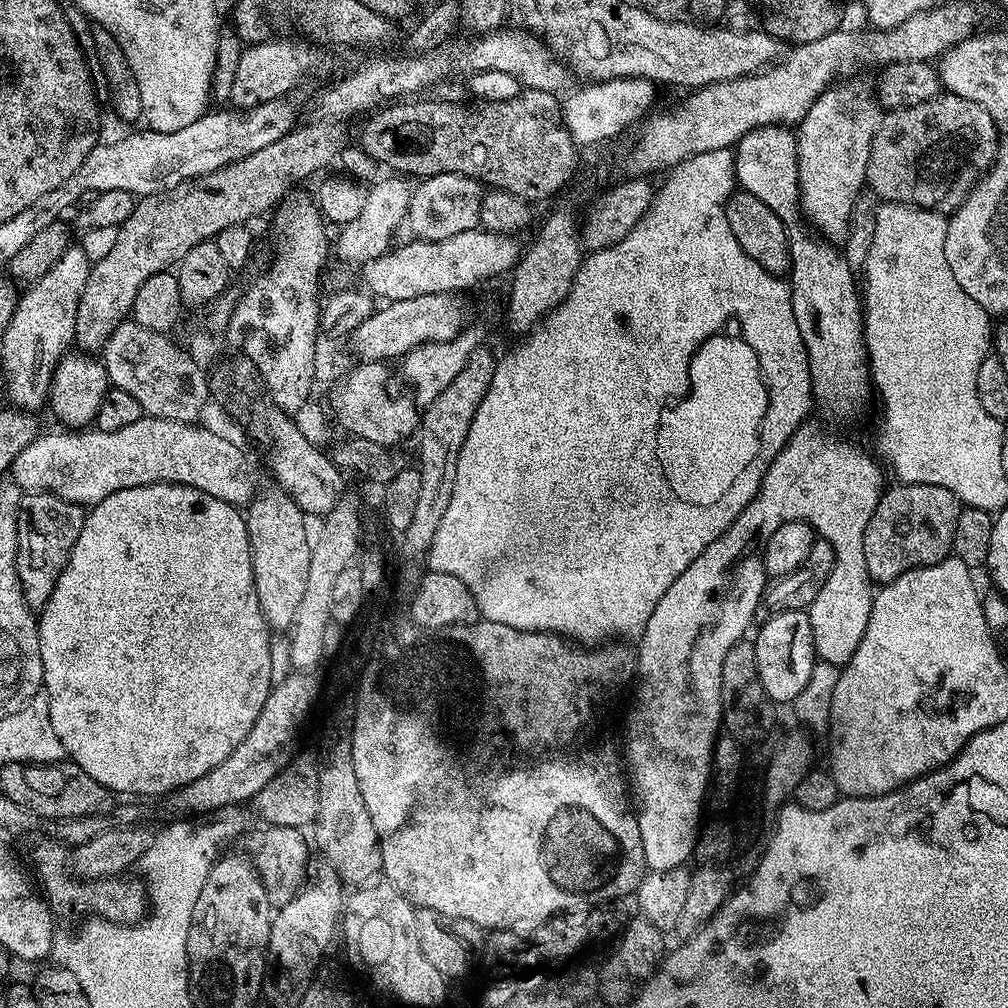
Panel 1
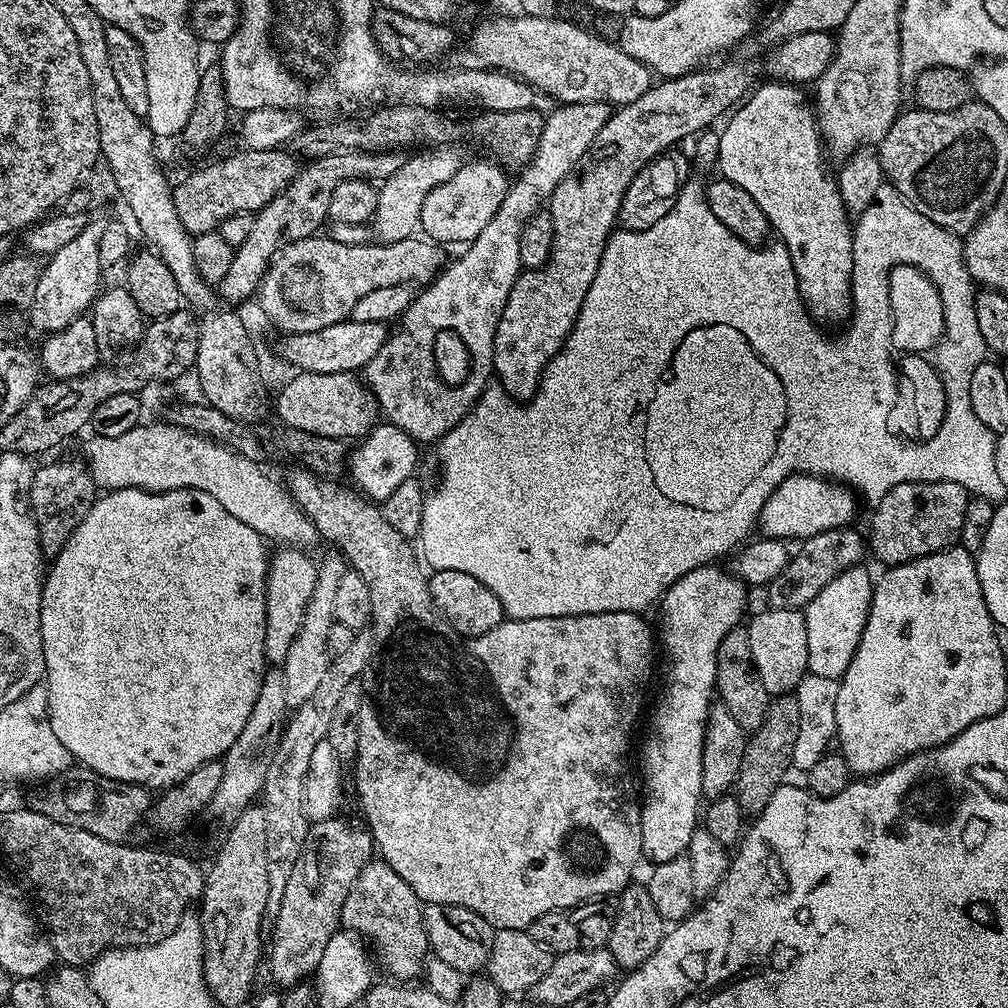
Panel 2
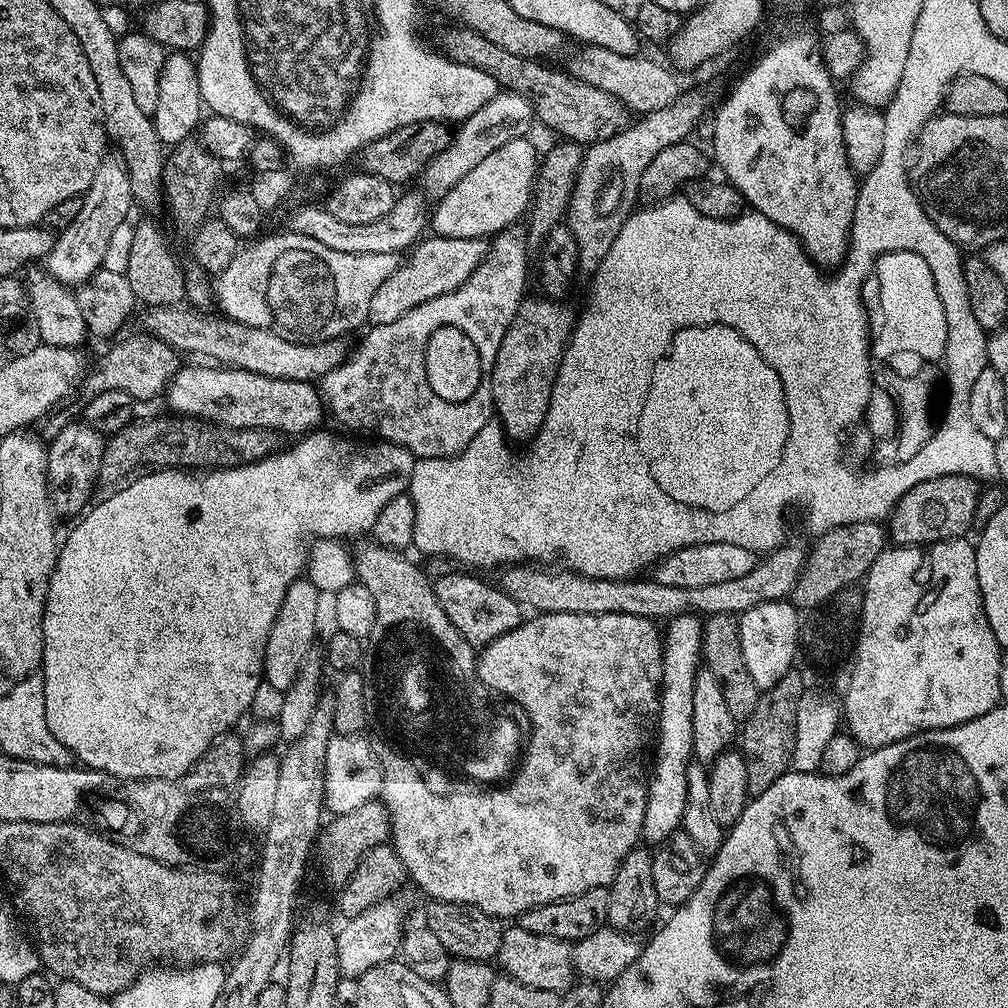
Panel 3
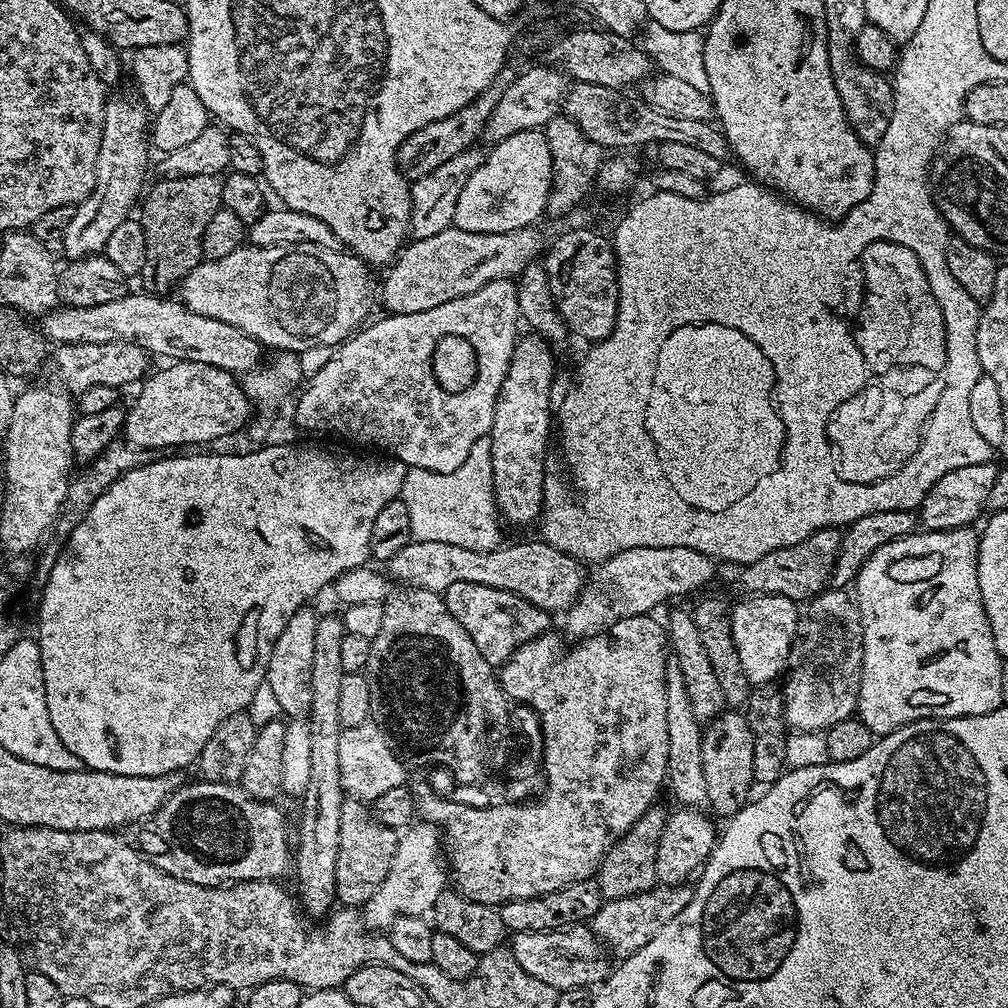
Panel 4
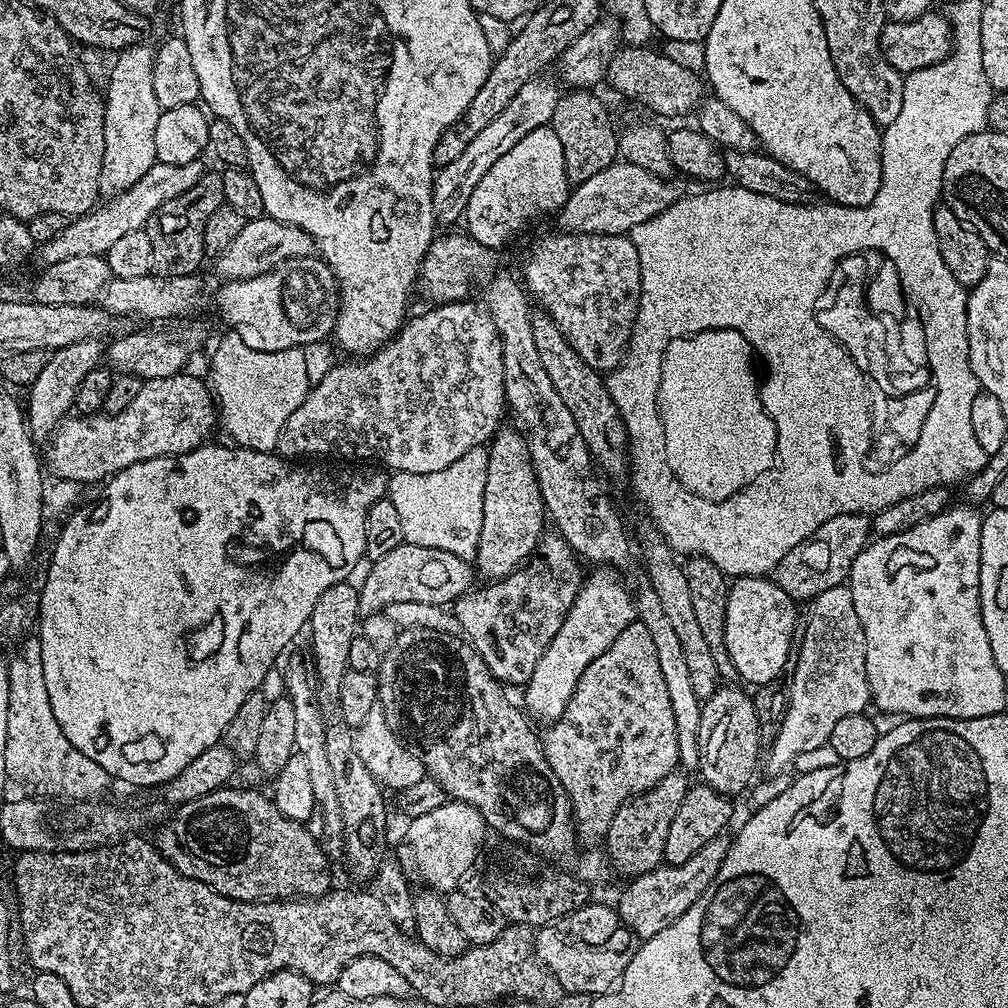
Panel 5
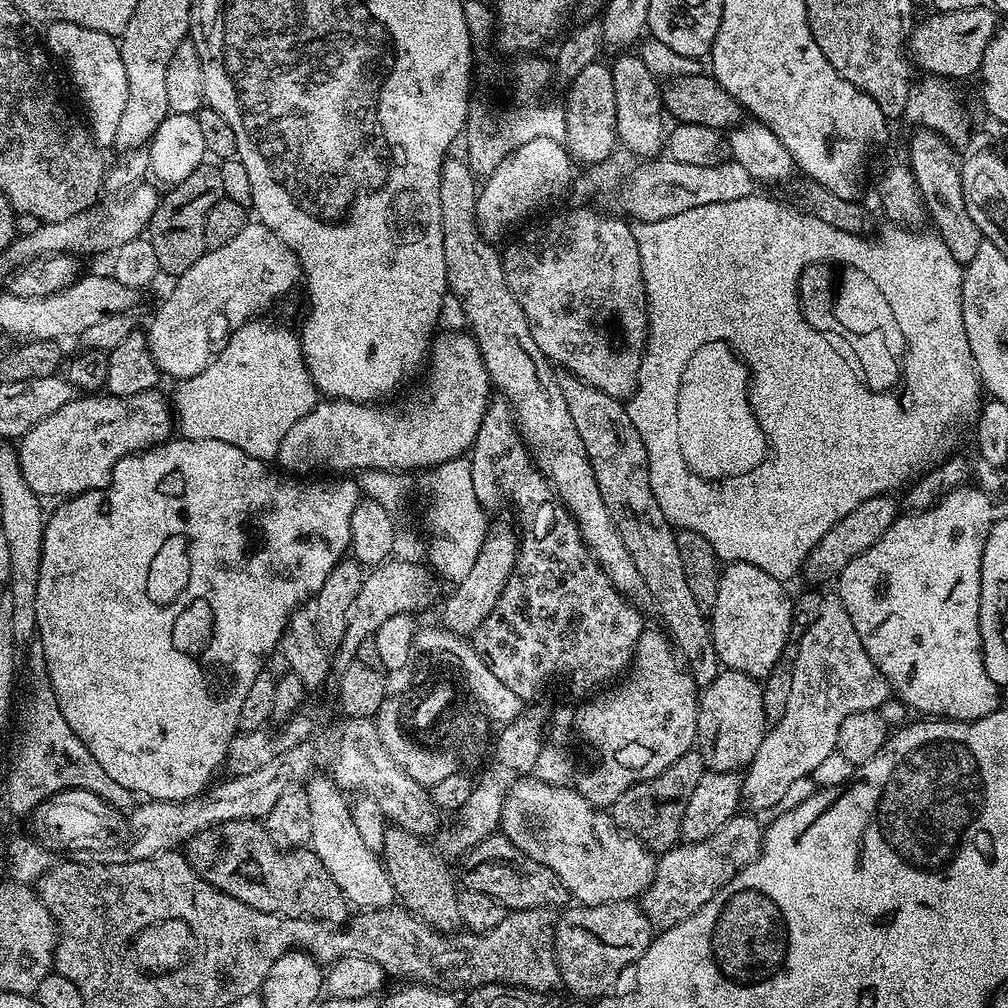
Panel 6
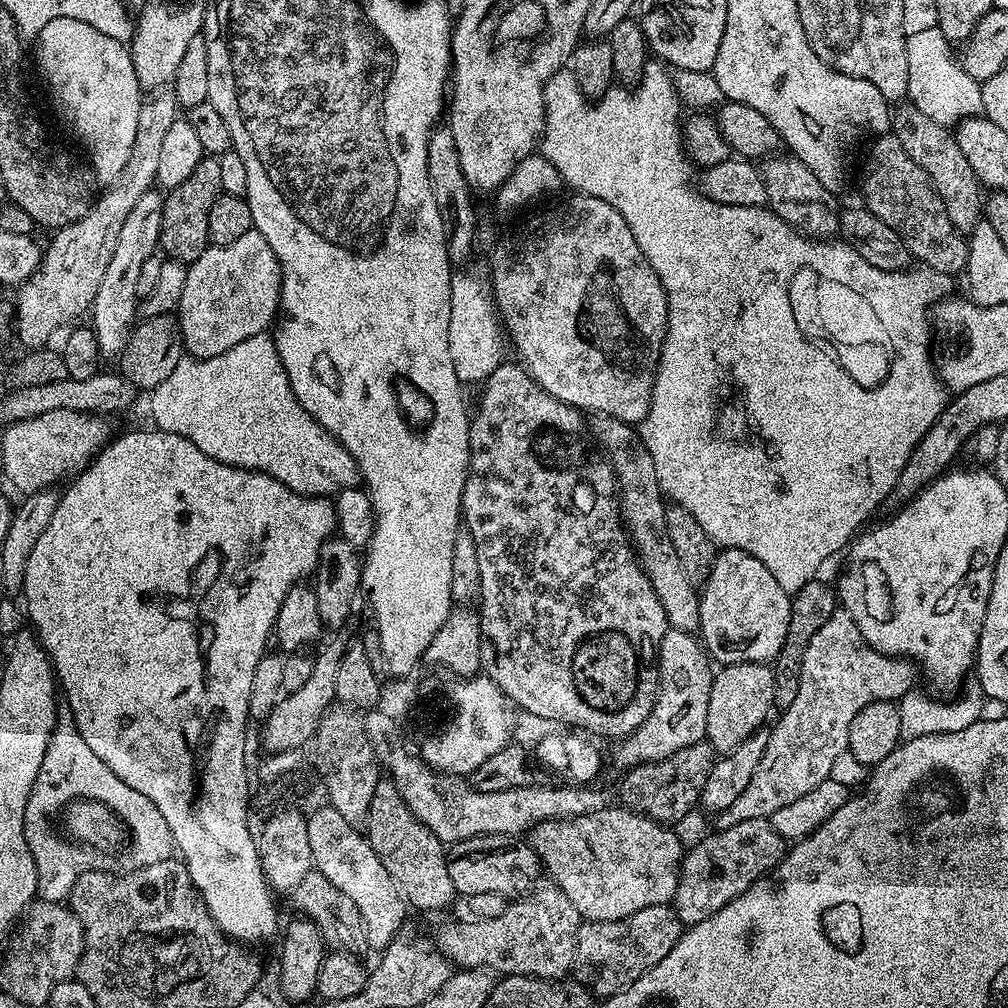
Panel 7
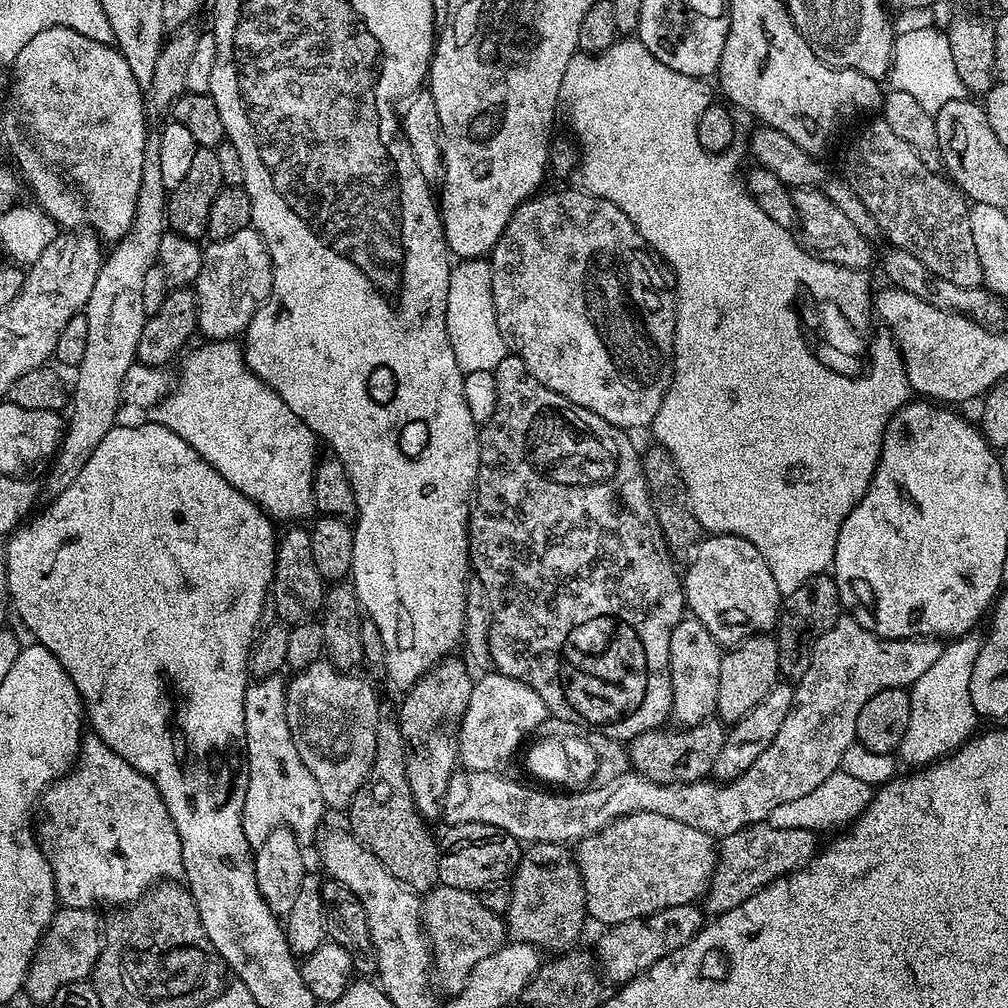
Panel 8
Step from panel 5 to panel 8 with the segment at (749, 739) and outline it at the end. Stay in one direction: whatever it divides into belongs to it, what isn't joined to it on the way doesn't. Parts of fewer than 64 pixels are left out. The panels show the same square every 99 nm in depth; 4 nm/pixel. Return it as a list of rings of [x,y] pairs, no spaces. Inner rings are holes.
[[[761,634],[743,640],[739,646],[725,651],[720,657],[715,715],[728,726],[746,718],[746,714],[750,714],[750,710],[754,710],[754,706],[758,706],[758,702],[762,702],[762,698],[770,694],[770,690],[776,687],[780,679],[775,639],[771,635]]]

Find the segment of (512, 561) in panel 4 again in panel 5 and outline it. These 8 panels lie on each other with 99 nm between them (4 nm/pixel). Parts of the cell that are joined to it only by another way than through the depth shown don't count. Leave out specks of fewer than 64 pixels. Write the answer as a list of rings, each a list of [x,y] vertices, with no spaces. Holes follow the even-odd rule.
[[[407,542],[399,544],[390,550],[390,554],[371,561],[370,567],[372,569],[364,576],[364,584],[359,585],[361,617],[383,612],[388,608],[387,604],[432,603],[448,606],[473,587],[474,568],[465,557],[428,546],[414,546]]]

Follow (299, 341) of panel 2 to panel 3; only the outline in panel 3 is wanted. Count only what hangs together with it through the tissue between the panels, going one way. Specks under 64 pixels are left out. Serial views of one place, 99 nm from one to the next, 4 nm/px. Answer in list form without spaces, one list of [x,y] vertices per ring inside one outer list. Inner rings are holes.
[[[177,306],[174,308],[157,308],[152,320],[151,331],[166,343],[175,348],[180,354],[185,352],[197,352],[200,356],[209,356],[209,361],[220,366],[229,368],[241,368],[254,374],[268,376],[272,380],[306,380],[319,382],[326,374],[330,374],[335,368],[348,359],[350,355],[350,344],[348,348],[347,339],[337,338],[334,340],[314,340],[311,342],[297,342],[287,340],[278,334],[271,332],[269,328],[255,328],[249,324],[243,324],[237,320],[219,318],[214,316],[206,317],[201,311],[191,306]]]

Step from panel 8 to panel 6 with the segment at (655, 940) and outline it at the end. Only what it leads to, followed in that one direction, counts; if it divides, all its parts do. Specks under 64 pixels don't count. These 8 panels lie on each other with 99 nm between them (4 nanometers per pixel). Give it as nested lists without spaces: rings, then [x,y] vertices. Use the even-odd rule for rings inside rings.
[[[636,900],[610,902],[602,906],[568,906],[559,913],[556,922],[556,961],[560,967],[560,982],[576,998],[599,998],[611,993],[624,971],[631,969],[652,945],[654,929]]]

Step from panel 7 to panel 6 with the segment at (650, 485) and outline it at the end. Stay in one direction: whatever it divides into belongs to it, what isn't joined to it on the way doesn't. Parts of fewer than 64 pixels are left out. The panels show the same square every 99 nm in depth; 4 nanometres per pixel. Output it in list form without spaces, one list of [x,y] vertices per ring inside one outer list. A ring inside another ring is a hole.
[[[561,373],[557,384],[578,436],[586,447],[602,500],[626,550],[630,550],[630,558],[634,558],[634,566],[638,566],[638,574],[642,574],[646,582],[646,590],[650,590],[654,608],[664,619],[663,627],[674,641],[696,685],[707,686],[720,676],[722,665],[718,650],[714,650],[709,617],[694,599],[690,582],[686,582],[686,570],[676,541],[677,529],[672,527],[666,514],[662,514],[662,506],[658,506],[650,488],[648,455],[642,436],[623,401],[602,393],[572,373]]]

